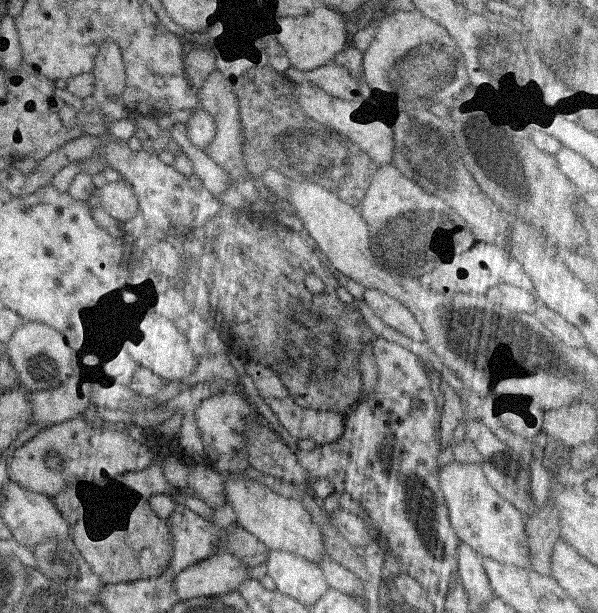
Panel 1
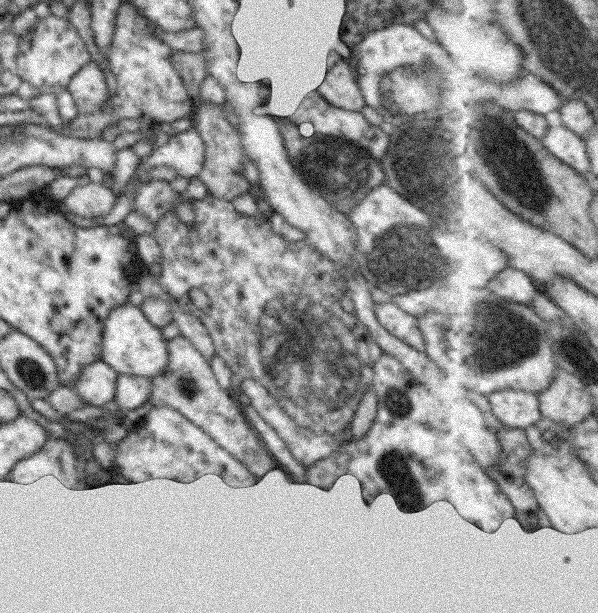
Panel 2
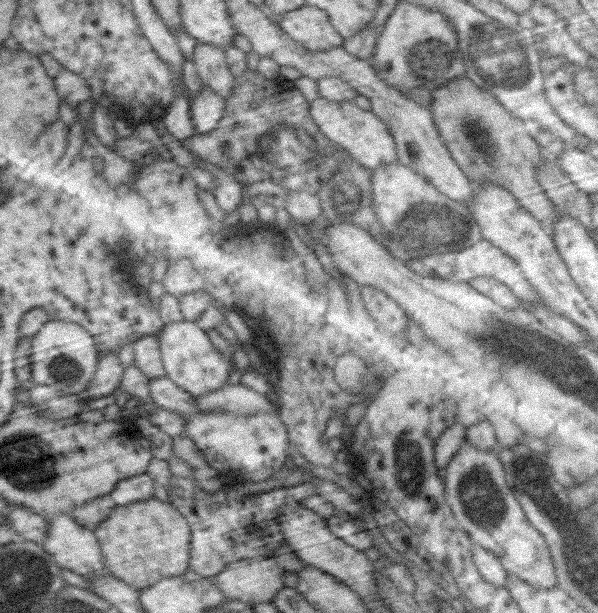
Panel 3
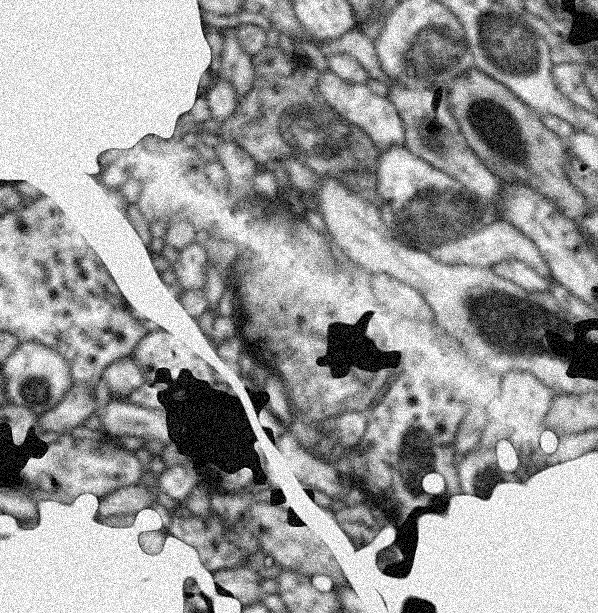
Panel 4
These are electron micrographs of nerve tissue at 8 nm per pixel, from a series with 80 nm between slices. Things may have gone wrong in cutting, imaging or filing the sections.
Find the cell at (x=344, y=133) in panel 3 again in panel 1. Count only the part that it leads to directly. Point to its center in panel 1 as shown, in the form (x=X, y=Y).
(x=373, y=135)

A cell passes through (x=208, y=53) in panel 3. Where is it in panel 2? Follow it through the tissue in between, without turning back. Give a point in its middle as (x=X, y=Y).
(x=222, y=173)

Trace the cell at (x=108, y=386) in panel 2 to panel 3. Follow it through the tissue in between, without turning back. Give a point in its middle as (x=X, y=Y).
(x=147, y=356)

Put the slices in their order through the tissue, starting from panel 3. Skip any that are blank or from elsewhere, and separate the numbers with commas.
3, 4, 1, 2

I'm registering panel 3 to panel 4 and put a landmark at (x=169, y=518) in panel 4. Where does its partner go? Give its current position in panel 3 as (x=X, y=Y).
(x=180, y=507)

